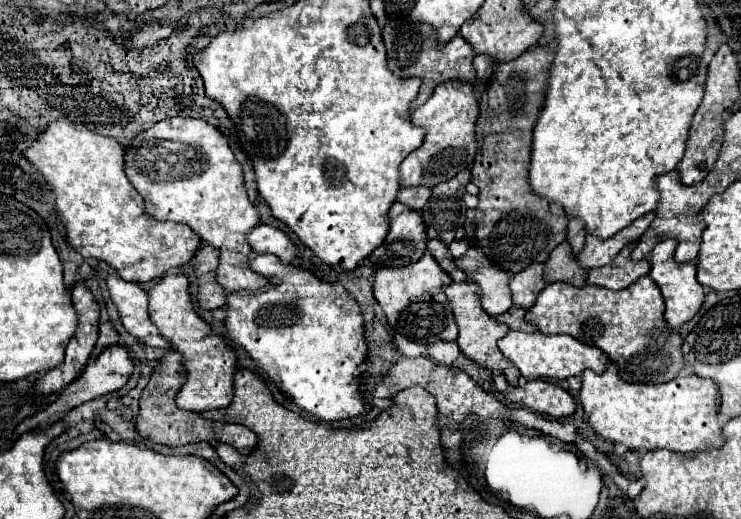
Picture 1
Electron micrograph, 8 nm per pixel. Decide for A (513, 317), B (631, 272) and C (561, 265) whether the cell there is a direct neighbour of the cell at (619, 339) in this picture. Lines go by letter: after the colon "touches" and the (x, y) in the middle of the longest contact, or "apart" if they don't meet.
A: touches (529, 323)
B: touches (615, 289)
C: touches (566, 283)

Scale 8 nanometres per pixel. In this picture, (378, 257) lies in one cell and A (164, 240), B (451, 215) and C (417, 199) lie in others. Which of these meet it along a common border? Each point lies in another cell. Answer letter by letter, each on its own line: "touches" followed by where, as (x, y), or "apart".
A: apart
B: touches (423, 224)
C: touches (407, 206)

